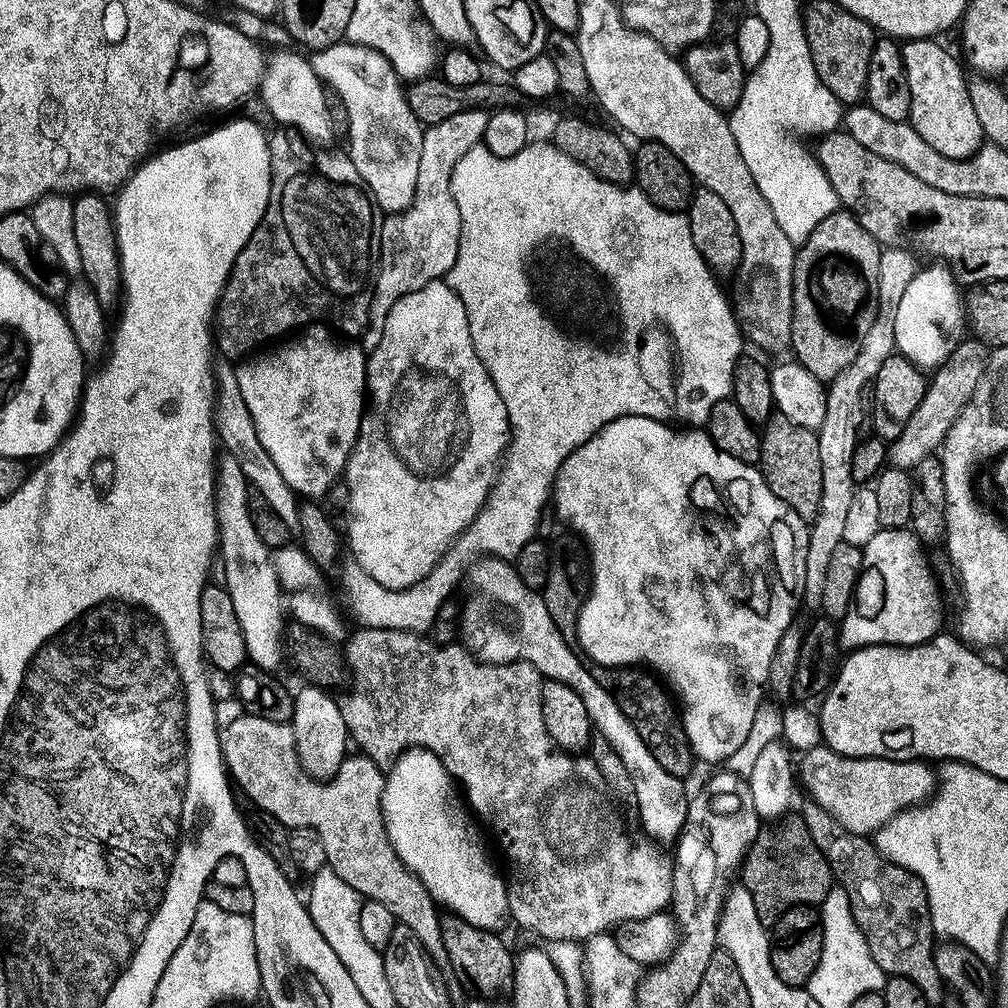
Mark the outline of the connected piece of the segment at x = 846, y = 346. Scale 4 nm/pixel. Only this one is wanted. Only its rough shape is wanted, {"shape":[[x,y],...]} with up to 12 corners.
{"shape":[[847,210],[799,245],[794,360],[831,382],[876,316],[880,241]]}

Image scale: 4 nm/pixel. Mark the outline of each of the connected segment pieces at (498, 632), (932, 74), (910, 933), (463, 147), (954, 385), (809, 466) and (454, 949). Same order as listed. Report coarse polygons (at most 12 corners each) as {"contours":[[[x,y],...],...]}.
{"contours":[[[515,565],[469,567],[460,620],[484,664],[576,690],[628,771],[645,833],[675,841],[688,793],[572,652]],[[936,38],[900,49],[910,123],[964,160],[986,139],[966,73]],[[819,805],[802,819],[889,977],[946,985],[922,882]],[[489,113],[424,129],[416,199],[380,232],[380,267],[358,343],[382,342],[398,302],[454,266],[458,158]],[[961,339],[933,373],[887,461],[913,471],[943,445],[988,365]],[[776,412],[758,467],[805,522],[822,500],[817,431]],[[456,913],[439,925],[449,969],[480,996],[512,985],[515,957],[495,931]]]}

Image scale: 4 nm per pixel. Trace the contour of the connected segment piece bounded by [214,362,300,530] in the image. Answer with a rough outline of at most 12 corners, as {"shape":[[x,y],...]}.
{"shape":[[217,363],[219,443],[288,528],[300,508],[258,438],[236,368]]}

